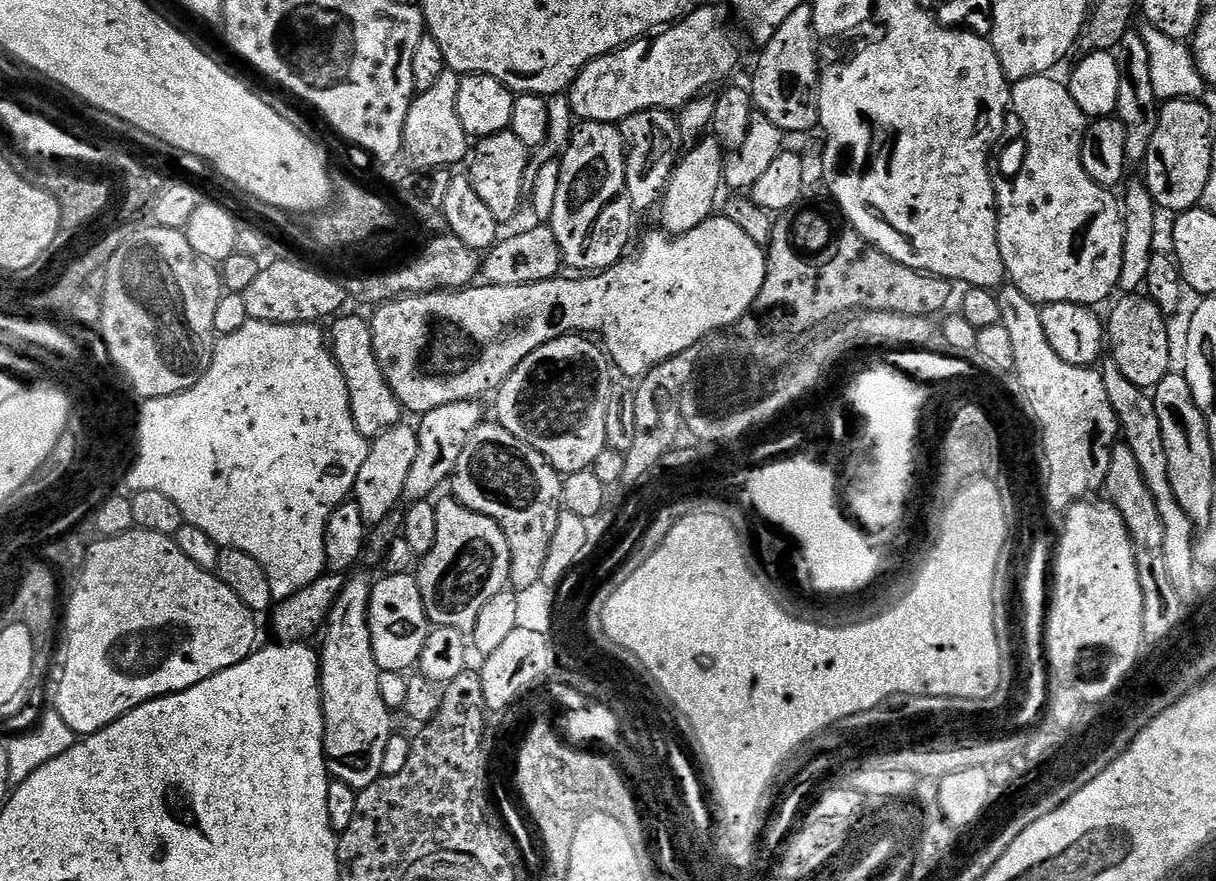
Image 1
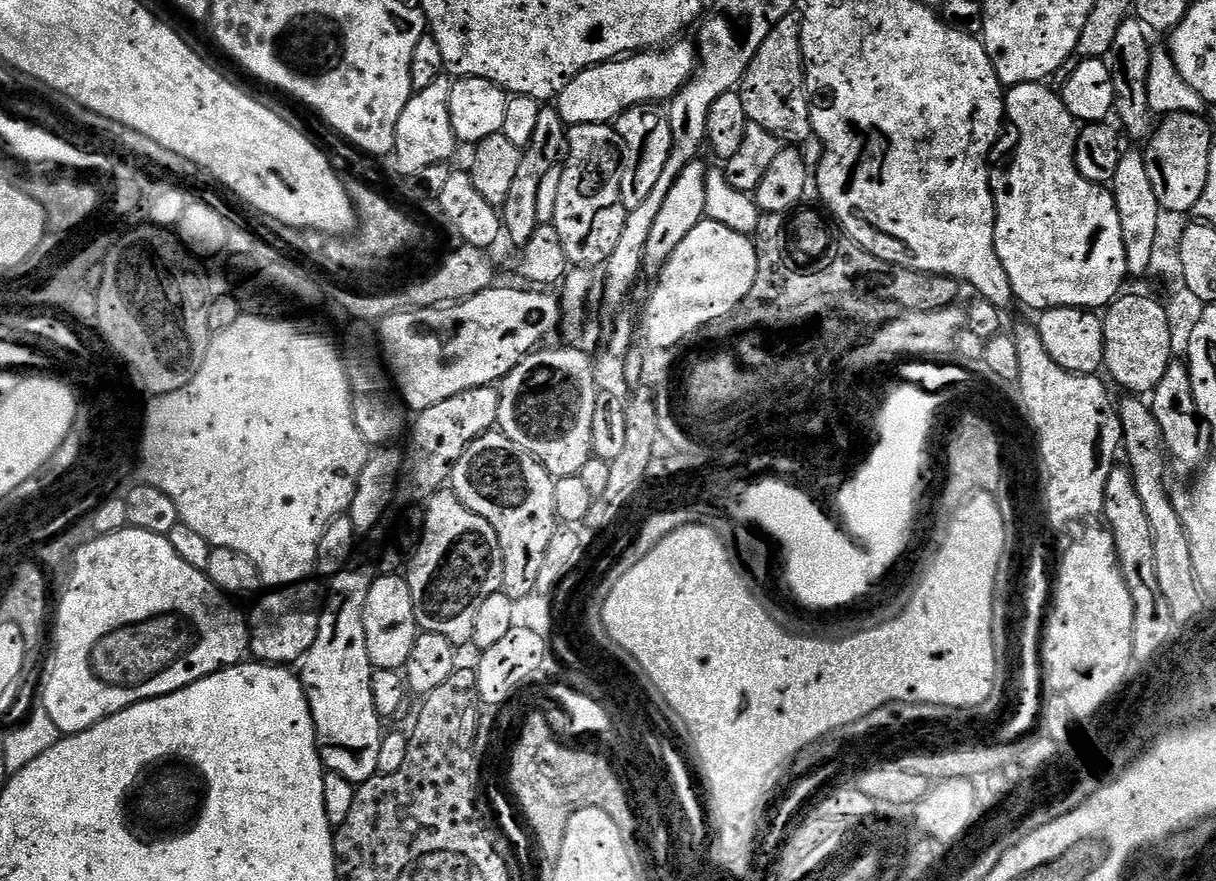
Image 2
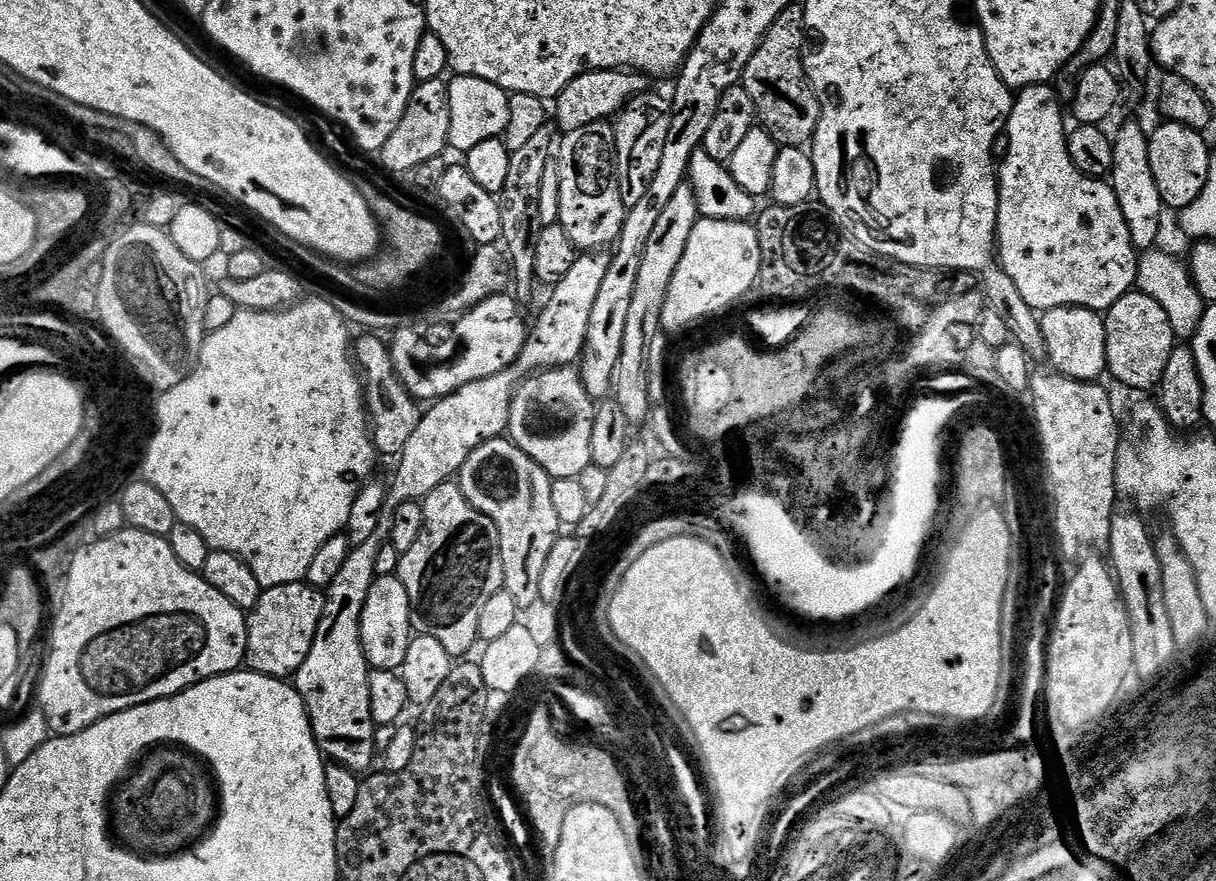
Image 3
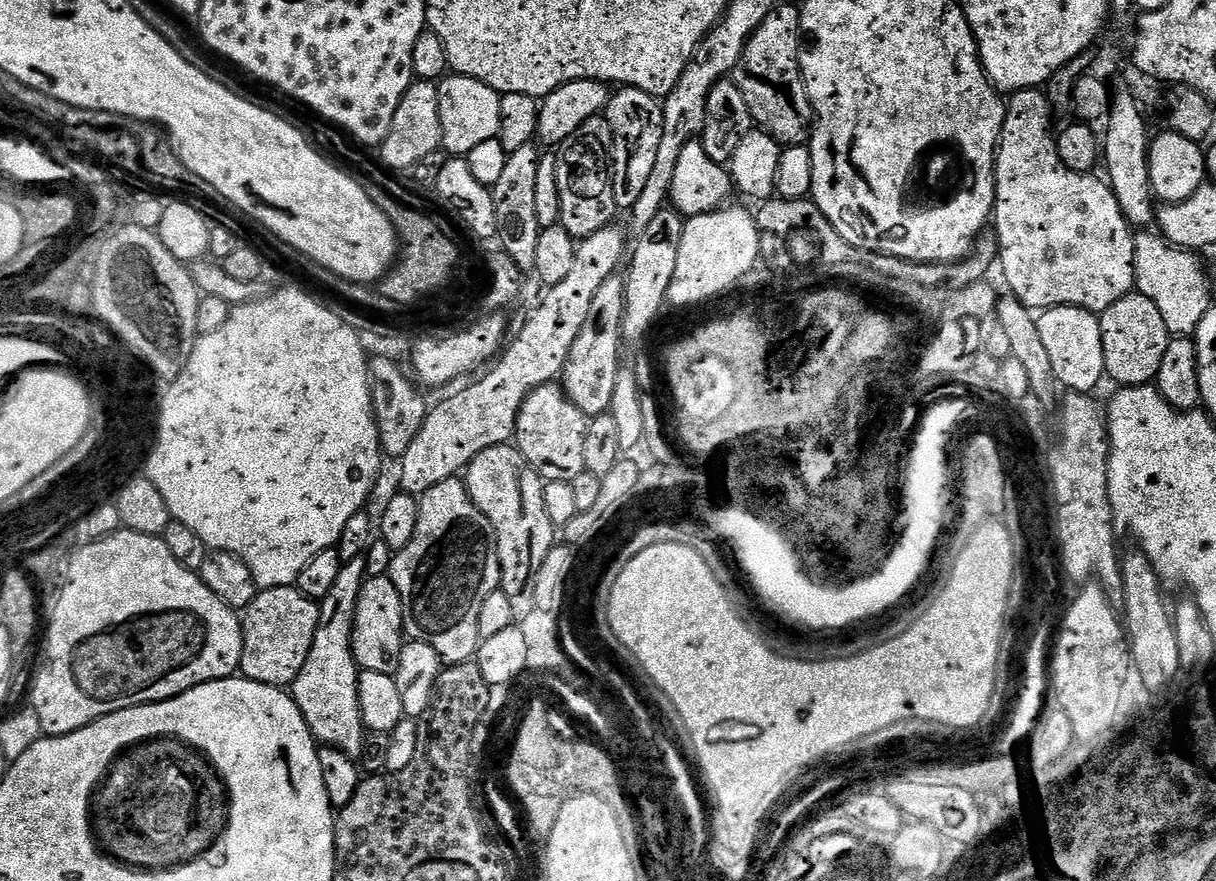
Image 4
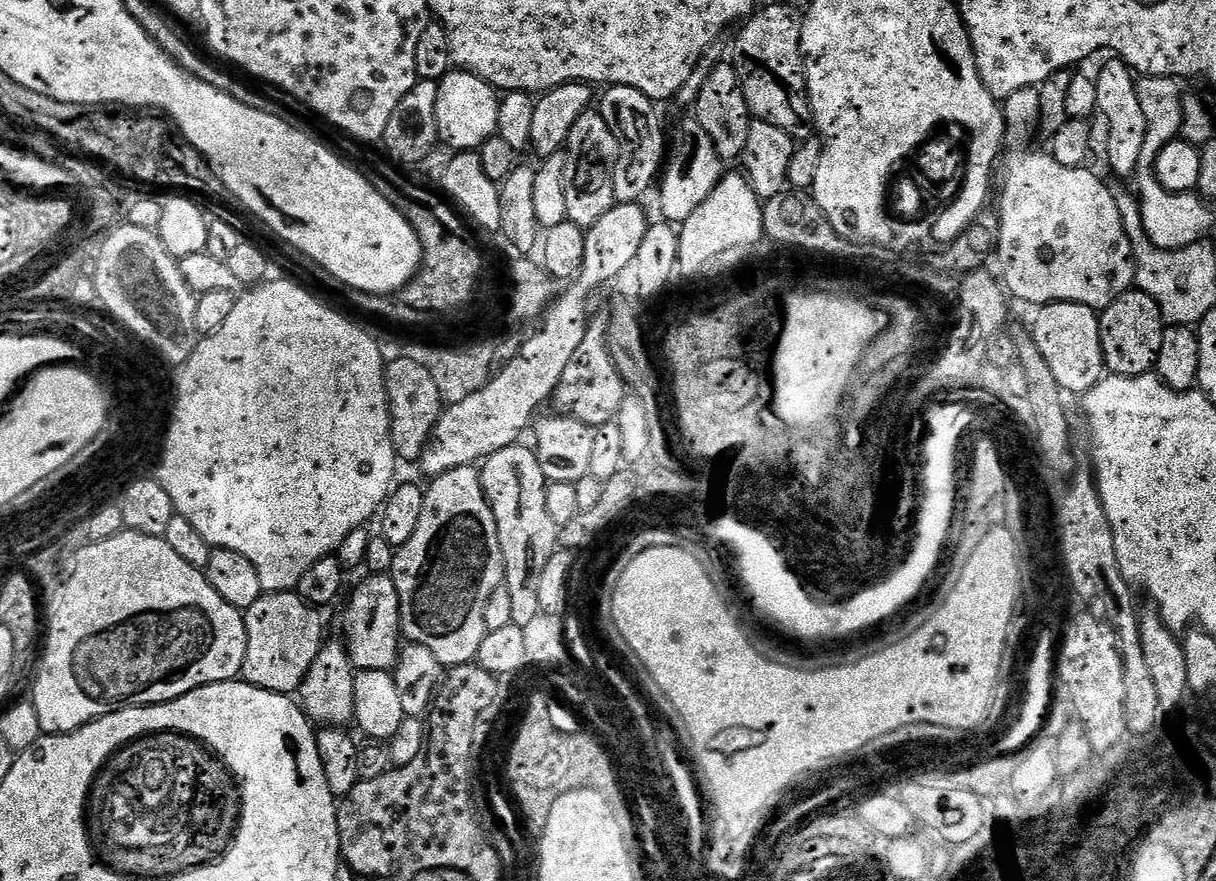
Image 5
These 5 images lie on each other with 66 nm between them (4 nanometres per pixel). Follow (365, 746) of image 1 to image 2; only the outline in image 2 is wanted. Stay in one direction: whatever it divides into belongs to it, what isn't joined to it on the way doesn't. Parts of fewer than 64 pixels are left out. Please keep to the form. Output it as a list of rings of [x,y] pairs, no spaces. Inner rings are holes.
[[[375,559],[353,563],[331,577],[330,595],[320,614],[318,638],[302,661],[302,683],[312,707],[312,721],[320,745],[320,758],[328,772],[342,774],[354,785],[362,785],[380,772],[379,755],[386,735],[385,721],[374,702],[374,665],[366,642],[366,602],[370,586],[378,578]]]

